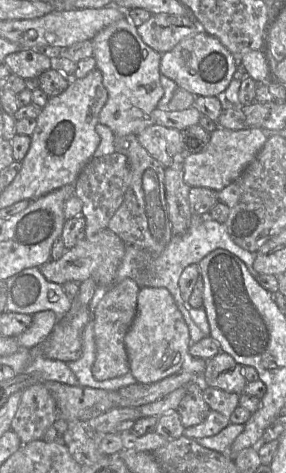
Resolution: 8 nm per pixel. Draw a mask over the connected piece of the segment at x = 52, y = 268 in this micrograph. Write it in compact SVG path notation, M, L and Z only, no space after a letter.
M104 229L66 250L59 260L49 260L39 269L52 283L63 285L70 281L81 283L86 279L92 279L97 286L111 286L115 283L115 275L125 255L125 247L124 242L115 233Z

